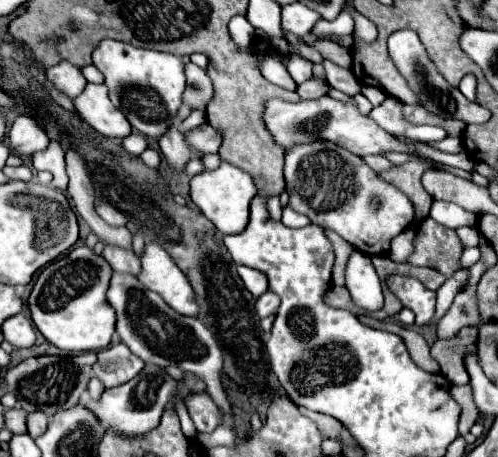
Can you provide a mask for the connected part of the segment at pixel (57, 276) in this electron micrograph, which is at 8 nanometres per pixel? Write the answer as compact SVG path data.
M77 246L45 266L29 296L29 310L39 332L51 344L67 352L107 348L117 320L115 310L107 302L111 274L113 270L109 262L87 246Z

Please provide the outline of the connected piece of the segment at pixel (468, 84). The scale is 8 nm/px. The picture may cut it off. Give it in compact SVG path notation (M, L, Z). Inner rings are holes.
M465 75L461 84L459 84L459 90L469 98L469 100L475 100L477 98L477 81L473 75Z

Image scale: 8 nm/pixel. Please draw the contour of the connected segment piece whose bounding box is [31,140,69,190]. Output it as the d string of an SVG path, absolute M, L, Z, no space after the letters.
M51 140L49 146L41 152L35 152L31 156L35 170L49 170L53 174L53 186L59 190L67 190L67 172L65 172L65 158L63 158L63 146L57 140Z

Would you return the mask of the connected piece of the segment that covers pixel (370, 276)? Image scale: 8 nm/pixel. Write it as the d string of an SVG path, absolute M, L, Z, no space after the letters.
M353 252L347 264L347 290L357 306L367 312L379 310L383 304L381 280L371 264L371 258L363 252Z

